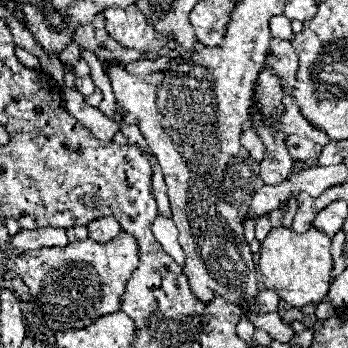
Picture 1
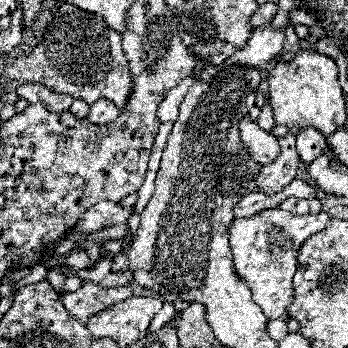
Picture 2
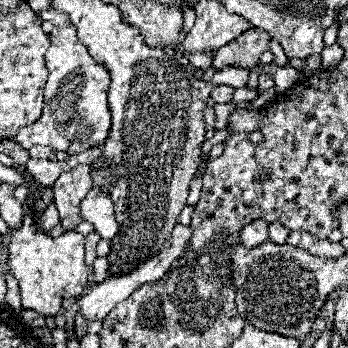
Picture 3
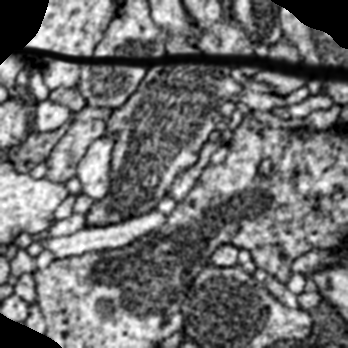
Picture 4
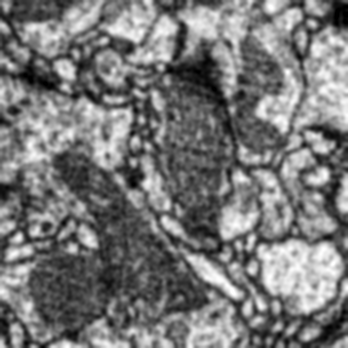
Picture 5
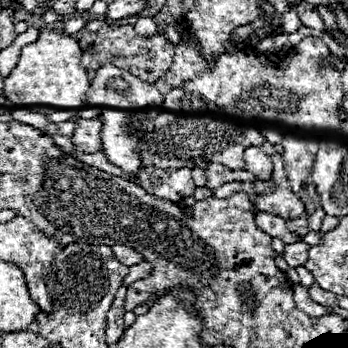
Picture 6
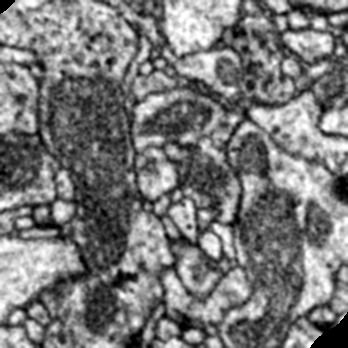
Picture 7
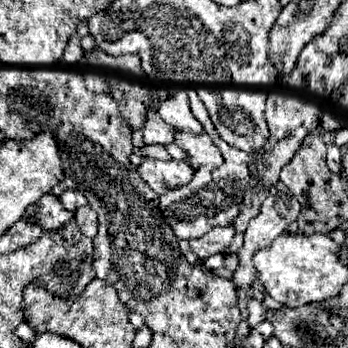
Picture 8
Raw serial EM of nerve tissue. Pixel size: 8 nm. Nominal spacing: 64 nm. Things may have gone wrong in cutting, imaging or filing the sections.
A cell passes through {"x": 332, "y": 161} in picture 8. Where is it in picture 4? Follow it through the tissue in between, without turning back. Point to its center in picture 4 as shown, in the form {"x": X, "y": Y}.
{"x": 48, "y": 118}

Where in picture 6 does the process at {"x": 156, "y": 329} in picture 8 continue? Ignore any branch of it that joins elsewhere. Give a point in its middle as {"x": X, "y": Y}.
{"x": 14, "y": 167}

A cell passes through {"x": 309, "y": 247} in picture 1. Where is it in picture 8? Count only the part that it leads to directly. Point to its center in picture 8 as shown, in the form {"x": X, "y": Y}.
{"x": 298, "y": 270}

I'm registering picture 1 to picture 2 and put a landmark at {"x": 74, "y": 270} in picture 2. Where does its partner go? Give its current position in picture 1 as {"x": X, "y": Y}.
{"x": 81, "y": 72}

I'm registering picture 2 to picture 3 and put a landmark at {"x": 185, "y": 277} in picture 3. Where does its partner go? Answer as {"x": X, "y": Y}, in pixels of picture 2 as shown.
{"x": 167, "y": 70}

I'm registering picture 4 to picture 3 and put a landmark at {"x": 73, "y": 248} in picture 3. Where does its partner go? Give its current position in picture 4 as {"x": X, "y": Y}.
{"x": 49, "y": 194}

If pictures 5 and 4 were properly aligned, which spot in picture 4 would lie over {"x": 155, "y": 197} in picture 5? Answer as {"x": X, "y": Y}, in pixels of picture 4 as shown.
{"x": 180, "y": 189}

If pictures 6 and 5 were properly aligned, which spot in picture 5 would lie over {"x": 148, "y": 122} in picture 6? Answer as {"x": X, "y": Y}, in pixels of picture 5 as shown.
{"x": 220, "y": 197}

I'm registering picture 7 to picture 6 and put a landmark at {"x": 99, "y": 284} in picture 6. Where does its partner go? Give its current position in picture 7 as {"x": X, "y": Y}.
{"x": 26, "y": 183}

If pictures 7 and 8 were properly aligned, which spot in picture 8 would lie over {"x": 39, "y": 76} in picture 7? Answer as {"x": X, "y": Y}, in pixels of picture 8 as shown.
{"x": 136, "y": 322}

